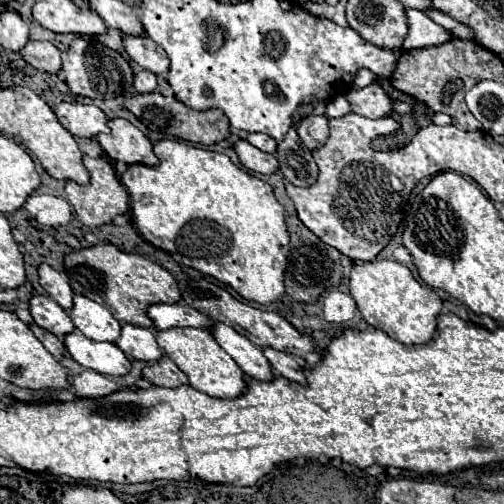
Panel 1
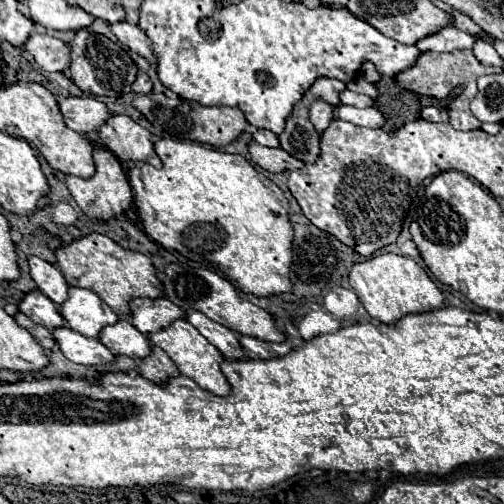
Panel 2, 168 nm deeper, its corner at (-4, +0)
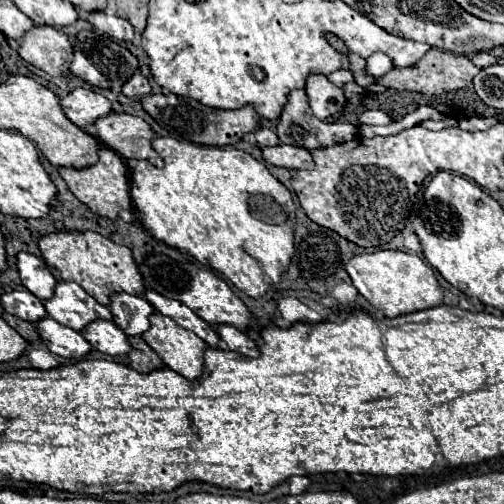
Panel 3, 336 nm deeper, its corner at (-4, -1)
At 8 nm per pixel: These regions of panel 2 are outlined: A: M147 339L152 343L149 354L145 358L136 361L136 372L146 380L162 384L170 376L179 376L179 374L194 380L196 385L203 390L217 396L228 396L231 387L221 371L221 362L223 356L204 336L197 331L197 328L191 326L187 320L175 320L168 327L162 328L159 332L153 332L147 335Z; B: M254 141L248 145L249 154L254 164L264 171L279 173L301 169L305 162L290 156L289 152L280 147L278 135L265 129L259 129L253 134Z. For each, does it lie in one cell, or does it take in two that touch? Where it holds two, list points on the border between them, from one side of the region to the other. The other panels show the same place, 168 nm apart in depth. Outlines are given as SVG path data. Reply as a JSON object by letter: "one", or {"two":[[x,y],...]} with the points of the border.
{"A":{"two":[[152,345],[157,345],[180,373]]},"B":{"two":[[254,141],[270,147],[279,147]]}}

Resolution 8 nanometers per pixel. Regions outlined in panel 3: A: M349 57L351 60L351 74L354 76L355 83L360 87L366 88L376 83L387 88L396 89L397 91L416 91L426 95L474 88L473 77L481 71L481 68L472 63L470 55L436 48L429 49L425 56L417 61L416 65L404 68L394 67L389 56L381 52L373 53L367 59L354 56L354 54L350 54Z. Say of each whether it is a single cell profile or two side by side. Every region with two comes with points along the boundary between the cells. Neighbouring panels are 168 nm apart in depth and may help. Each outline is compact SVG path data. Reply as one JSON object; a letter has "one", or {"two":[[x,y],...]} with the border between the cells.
{"A":{"two":[[366,59],[363,71],[375,78],[379,78],[391,68],[394,68]]}}

